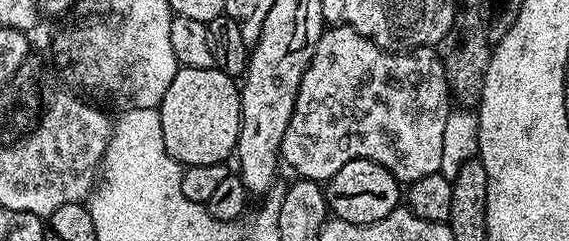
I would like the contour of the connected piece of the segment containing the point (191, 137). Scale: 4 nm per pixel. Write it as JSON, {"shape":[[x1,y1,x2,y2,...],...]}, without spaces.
{"shape":[[178,67,175,78,171,78,171,86,167,86,167,94,163,94,159,105,161,113,161,125,163,126,163,146,167,146,167,154,182,166,211,166,212,164,225,164,236,153,237,139,241,129,241,89,234,77,223,74,215,67,211,68,182,68]]}

